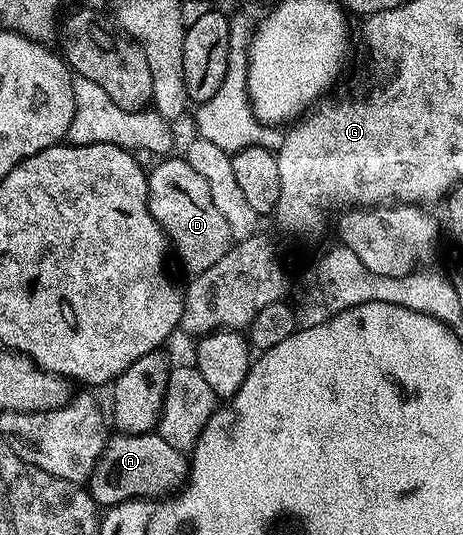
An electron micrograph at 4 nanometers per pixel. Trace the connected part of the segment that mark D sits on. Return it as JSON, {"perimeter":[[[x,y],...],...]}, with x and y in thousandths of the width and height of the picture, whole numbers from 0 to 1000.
{"perimeter":[[[350,295],[330,316],[322,316],[320,385],[328,407],[359,432],[359,447],[371,458],[371,471],[410,507],[425,512],[449,505],[449,497],[467,497],[475,482],[495,467],[501,443],[492,430],[492,415],[484,415],[484,400],[458,378],[458,355],[449,355],[449,340],[397,295]]]}

